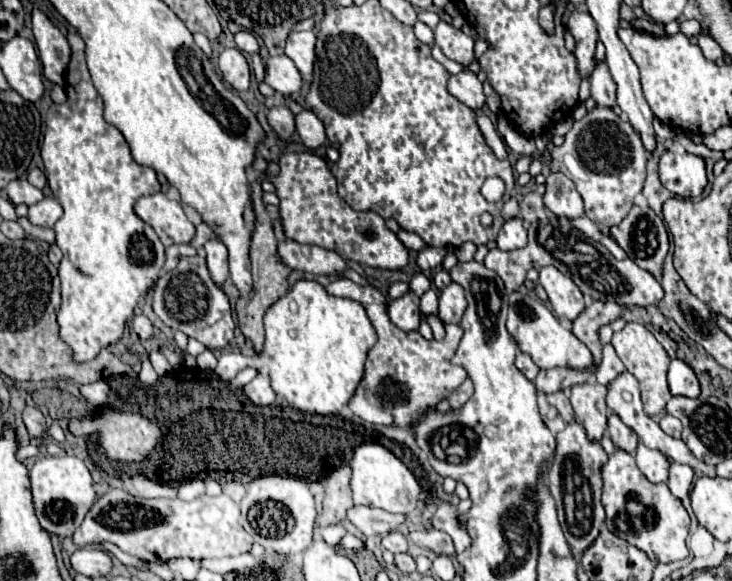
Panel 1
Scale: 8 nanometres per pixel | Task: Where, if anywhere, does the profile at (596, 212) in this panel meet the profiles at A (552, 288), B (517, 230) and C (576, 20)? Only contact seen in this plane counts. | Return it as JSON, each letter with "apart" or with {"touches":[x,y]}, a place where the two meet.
{"A":"apart","B":"apart","C":{"touches":[592,71]}}

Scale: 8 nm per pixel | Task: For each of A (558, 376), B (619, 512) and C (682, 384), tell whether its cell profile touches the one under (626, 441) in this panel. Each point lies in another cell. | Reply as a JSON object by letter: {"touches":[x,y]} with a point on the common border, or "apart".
{"A":"apart","B":{"touches":[625,451]},"C":"apart"}

